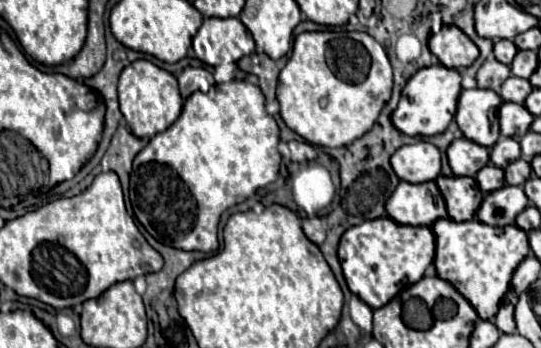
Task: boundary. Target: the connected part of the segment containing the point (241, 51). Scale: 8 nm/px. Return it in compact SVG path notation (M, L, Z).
M237 17L203 19L201 29L193 37L193 49L205 65L237 63L255 51L255 41Z

